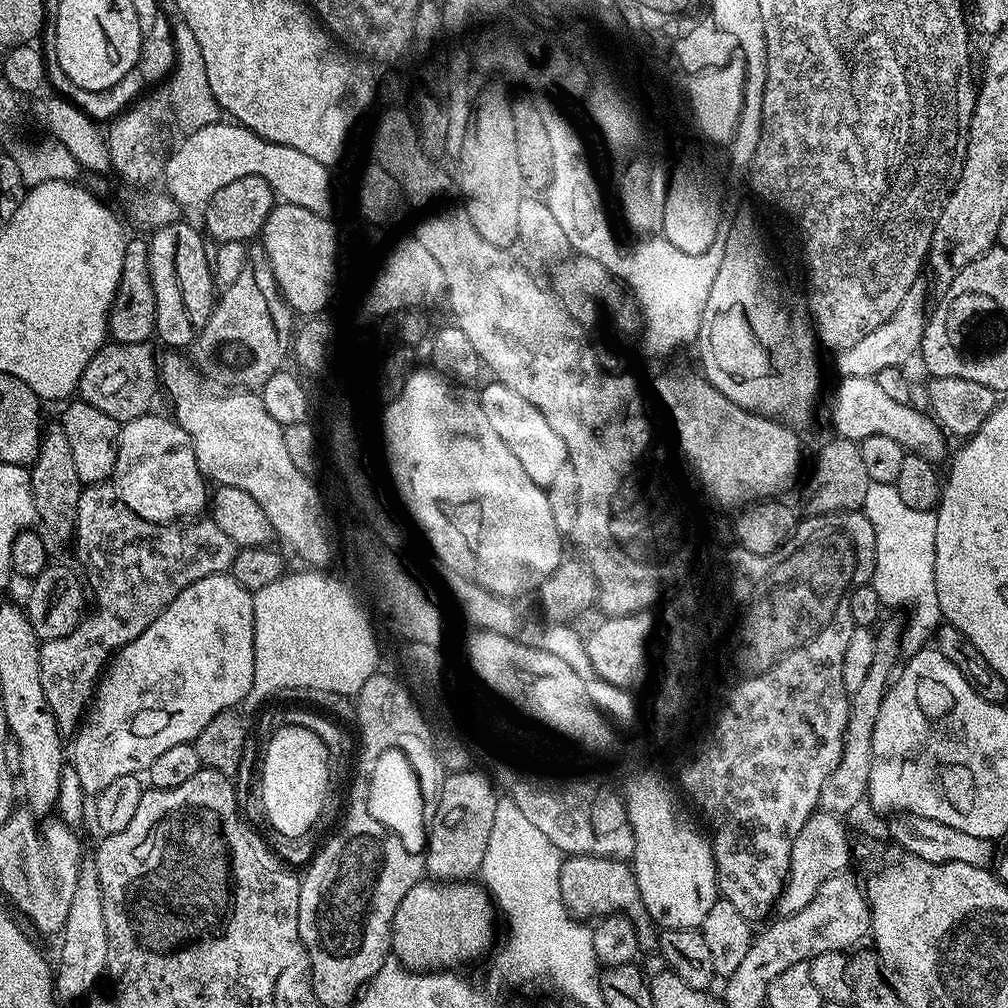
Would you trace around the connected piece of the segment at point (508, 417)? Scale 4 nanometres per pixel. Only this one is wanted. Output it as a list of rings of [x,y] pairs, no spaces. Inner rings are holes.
[[[488,382],[478,393],[480,405],[486,410],[486,418],[494,425],[494,430],[502,434],[502,442],[514,450],[514,456],[518,462],[522,462],[522,468],[534,478],[534,482],[542,489],[547,489],[548,484],[558,475],[558,470],[568,463],[568,451],[566,442],[562,434],[546,422],[546,417],[534,402],[526,402],[526,398],[521,398],[515,390],[510,390],[510,386],[499,382]]]

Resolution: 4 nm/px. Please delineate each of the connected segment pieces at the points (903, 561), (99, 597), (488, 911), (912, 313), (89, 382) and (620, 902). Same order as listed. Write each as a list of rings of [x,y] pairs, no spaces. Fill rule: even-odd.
[[[874,484],[866,492],[863,513],[876,530],[876,571],[874,587],[885,605],[900,608],[916,600],[916,613],[902,632],[902,648],[913,654],[925,647],[928,635],[942,624],[936,603],[936,521],[935,511],[923,512],[908,506],[895,484]]]
[[[103,483],[81,491],[70,547],[76,551],[92,595],[92,613],[87,613],[68,636],[40,645],[42,694],[64,738],[75,733],[114,650],[138,638],[183,588],[215,572],[227,573],[238,551],[211,518],[188,518],[170,524],[137,520],[114,498],[113,489]]]
[[[421,882],[402,898],[392,919],[391,951],[408,970],[452,970],[493,951],[498,912],[485,889],[472,883]]]
[[[919,294],[906,297],[902,306],[894,310],[894,314],[878,330],[870,330],[866,338],[841,347],[840,368],[843,375],[862,378],[863,376],[879,377],[881,372],[891,368],[899,369],[917,351],[924,347],[924,327],[928,325],[929,317],[924,316],[924,300]]]
[[[105,343],[86,362],[86,370],[78,385],[79,399],[90,406],[102,410],[102,414],[110,414],[118,422],[136,420],[145,415],[152,404],[152,394],[158,388],[158,356],[152,353],[153,345]]]
[[[568,856],[560,871],[560,885],[562,902],[577,920],[592,922],[597,918],[623,914],[636,924],[641,945],[648,946],[651,940],[653,943],[657,939],[657,929],[640,900],[636,873],[625,861],[607,860],[601,856]]]

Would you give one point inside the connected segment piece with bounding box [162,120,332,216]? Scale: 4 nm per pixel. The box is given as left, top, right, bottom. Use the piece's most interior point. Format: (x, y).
(206, 160)

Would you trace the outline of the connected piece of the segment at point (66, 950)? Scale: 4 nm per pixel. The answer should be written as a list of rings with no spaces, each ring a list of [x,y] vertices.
[[[95,859],[80,861],[78,882],[74,886],[74,896],[70,898],[70,910],[62,929],[64,941],[60,944],[60,965],[54,968],[54,995],[57,1001],[80,1000],[93,991],[96,979],[105,975],[108,967],[108,935],[106,918],[102,918],[102,890],[98,882]]]

